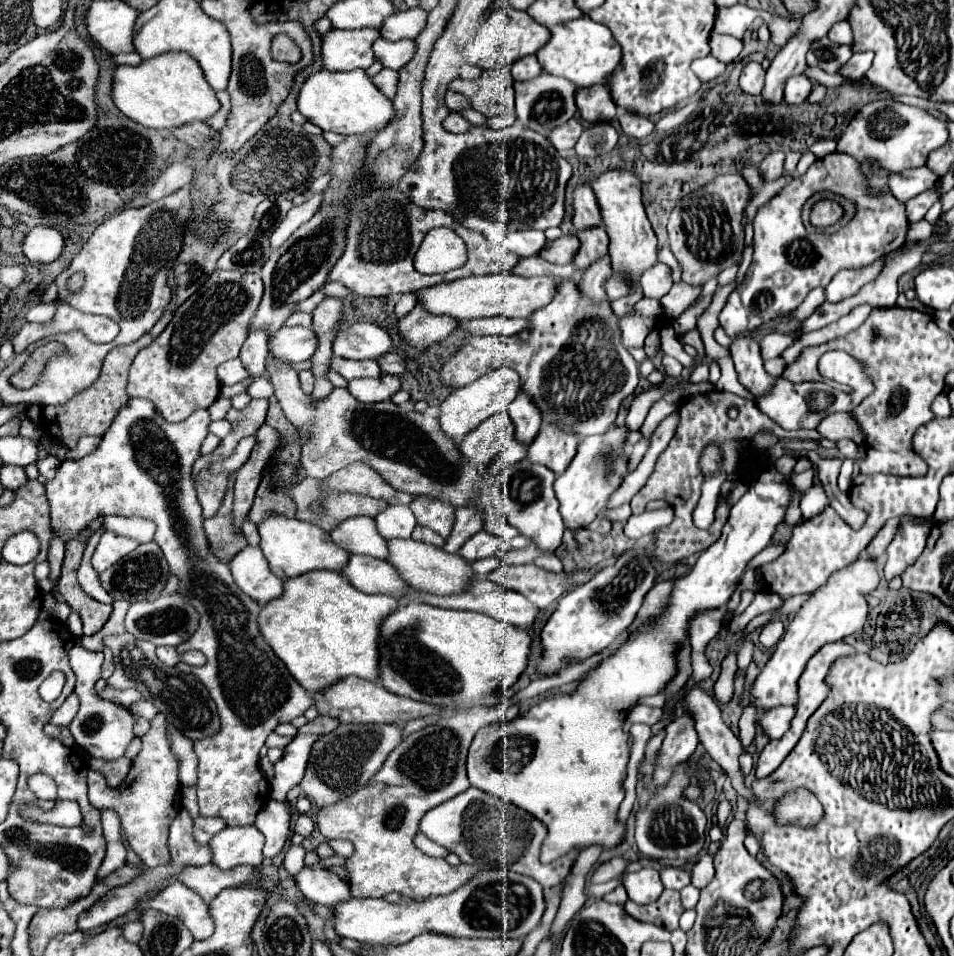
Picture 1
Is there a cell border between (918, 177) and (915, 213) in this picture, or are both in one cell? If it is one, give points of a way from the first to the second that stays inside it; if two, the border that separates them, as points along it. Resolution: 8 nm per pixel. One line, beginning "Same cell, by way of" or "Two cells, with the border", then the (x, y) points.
Two cells, with the border (905, 203), (911, 197), (917, 196), (919, 193), (931, 188), (931, 185), (934, 185), (935, 181), (939, 180), (939, 177)

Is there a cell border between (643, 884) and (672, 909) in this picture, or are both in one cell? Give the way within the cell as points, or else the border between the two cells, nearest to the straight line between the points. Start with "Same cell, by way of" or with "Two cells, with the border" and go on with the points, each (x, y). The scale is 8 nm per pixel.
Two cells, with the border (629, 899), (632, 900), (632, 902), (641, 905), (651, 904), (656, 902), (656, 900), (660, 898), (662, 892), (664, 892), (665, 889)

